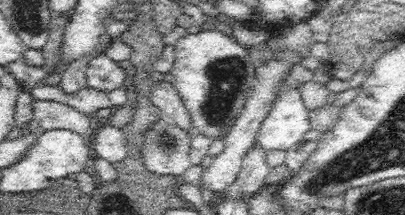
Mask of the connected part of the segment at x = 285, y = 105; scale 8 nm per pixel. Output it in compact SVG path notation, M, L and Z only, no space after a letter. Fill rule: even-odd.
M285 89L260 123L255 143L269 152L274 149L287 150L302 141L302 137L311 128L308 111L300 89Z

